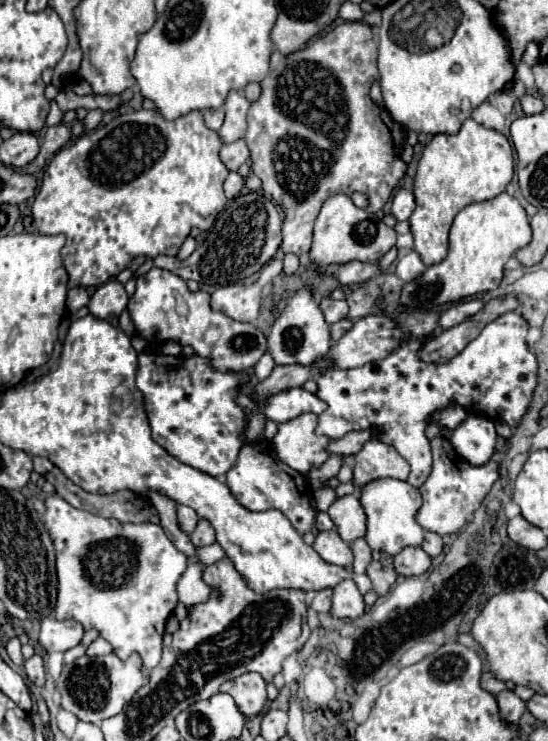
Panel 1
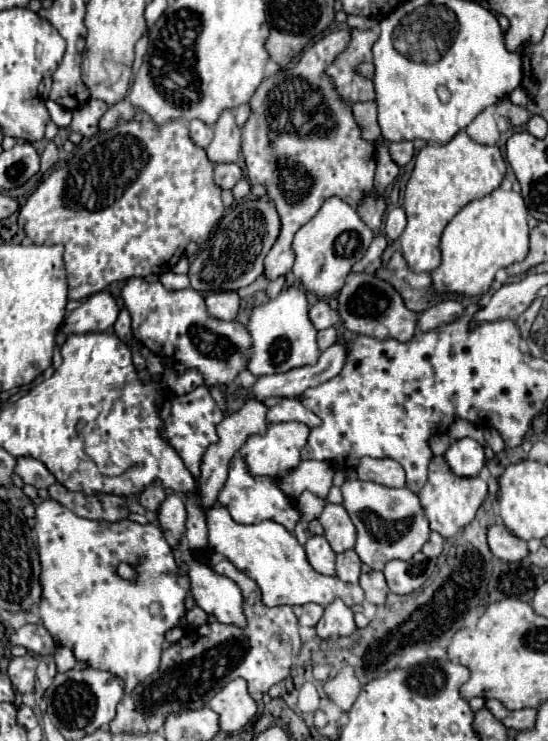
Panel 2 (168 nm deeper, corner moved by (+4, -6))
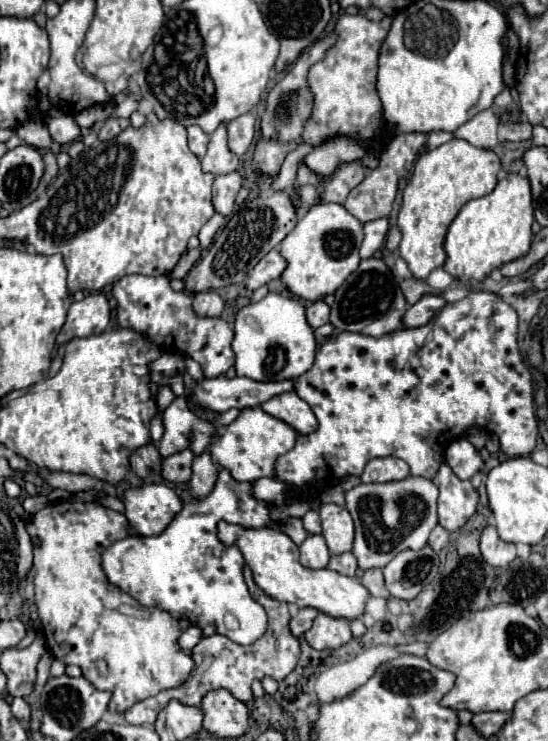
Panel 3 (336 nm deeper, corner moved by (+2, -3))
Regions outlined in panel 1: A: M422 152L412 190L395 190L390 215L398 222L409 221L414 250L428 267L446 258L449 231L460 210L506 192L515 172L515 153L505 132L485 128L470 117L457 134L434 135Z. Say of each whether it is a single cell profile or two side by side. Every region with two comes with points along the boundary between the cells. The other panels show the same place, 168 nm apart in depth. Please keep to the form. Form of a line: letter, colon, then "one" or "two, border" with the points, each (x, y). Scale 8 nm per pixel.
A: two, border (412, 190), (415, 205), (408, 219)

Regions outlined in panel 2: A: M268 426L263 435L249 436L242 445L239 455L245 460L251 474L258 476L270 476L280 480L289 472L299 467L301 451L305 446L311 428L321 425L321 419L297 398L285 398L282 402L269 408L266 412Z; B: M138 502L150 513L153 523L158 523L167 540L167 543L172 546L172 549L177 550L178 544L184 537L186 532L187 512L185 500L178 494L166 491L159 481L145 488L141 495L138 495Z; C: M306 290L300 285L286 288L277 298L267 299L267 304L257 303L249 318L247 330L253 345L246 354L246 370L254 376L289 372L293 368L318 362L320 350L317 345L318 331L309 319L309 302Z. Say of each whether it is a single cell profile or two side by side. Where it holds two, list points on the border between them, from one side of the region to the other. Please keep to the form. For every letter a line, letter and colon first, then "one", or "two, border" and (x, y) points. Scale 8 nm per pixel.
A: two, border (268, 423), (293, 420), (303, 423), (309, 429)
B: two, border (169, 492), (158, 508), (156, 515), (158, 522)
C: one

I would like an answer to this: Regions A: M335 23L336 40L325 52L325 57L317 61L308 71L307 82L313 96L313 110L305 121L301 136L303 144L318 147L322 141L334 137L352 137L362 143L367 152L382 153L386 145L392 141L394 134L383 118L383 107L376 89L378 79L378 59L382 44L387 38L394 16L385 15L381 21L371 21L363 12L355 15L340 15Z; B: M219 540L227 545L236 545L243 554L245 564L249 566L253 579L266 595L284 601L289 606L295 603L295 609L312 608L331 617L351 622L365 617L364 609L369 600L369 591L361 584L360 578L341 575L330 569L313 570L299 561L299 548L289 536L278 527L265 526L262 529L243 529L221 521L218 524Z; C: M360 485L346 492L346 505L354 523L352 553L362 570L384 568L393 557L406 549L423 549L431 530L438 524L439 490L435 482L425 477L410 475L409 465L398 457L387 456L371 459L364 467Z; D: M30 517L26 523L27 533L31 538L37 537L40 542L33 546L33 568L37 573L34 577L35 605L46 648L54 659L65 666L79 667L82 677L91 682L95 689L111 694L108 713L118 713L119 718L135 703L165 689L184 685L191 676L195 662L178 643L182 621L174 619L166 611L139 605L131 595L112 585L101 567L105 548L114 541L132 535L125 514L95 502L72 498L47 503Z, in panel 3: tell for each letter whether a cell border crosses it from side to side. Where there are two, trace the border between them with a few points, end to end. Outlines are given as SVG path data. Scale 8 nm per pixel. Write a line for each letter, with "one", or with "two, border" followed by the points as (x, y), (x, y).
A: one
B: one
C: two, border (409, 476), (386, 482), (361, 482)
D: one

